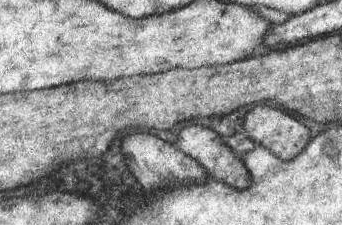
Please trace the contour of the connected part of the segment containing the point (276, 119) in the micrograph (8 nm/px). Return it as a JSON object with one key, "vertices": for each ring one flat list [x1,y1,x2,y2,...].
{"vertices":[[259,105,248,110,244,116,244,131,281,161,294,160,311,139,310,130,294,116,272,106]]}

